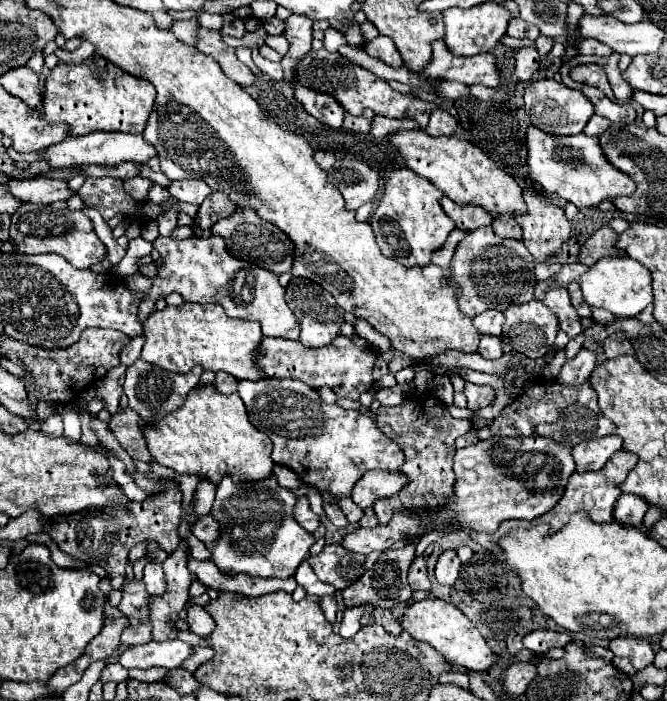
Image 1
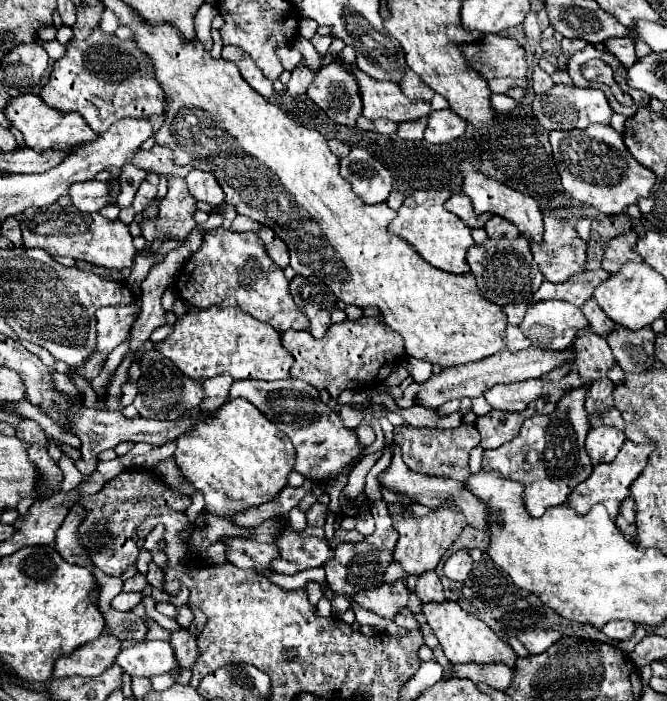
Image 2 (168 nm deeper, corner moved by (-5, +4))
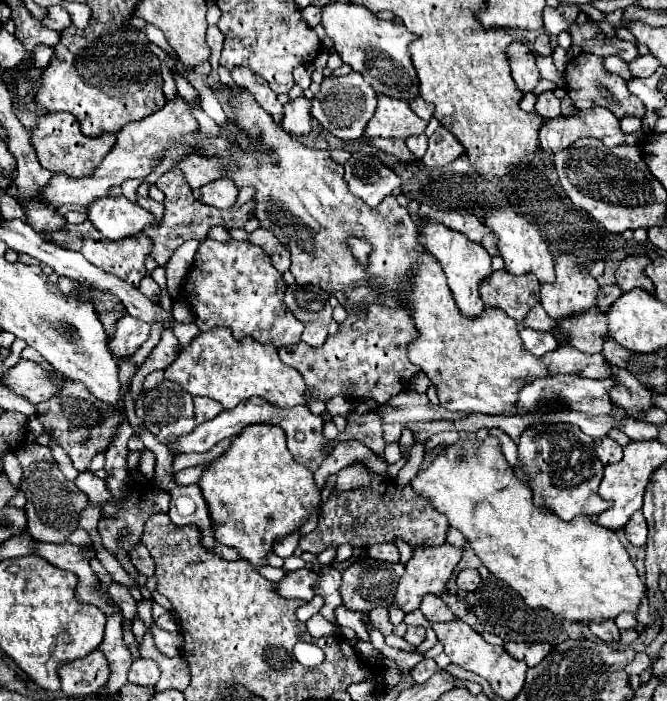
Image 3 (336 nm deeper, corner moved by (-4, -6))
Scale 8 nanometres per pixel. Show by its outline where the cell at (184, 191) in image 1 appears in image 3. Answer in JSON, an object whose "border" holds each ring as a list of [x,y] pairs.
{"border":[[[224,177],[224,179],[216,179],[214,183],[194,189],[194,197],[216,209],[230,209],[236,203],[238,187],[232,179]]]}

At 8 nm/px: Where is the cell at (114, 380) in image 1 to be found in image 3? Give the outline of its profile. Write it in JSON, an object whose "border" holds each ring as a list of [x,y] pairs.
{"border":[[[164,329],[160,343],[154,347],[154,351],[150,353],[150,357],[140,365],[140,369],[136,371],[136,375],[140,379],[144,379],[148,373],[152,373],[156,369],[166,369],[176,359],[178,351],[180,351],[180,343],[178,343],[176,335],[170,329]]]}

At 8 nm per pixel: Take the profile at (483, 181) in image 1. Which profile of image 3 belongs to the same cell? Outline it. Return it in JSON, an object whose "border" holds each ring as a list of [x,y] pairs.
{"border":[[[494,207],[486,209],[486,225],[492,229],[492,233],[498,235],[498,249],[500,255],[504,257],[506,271],[510,275],[536,275],[540,283],[554,283],[554,257],[550,255],[544,239],[540,237],[540,231],[536,225],[526,221],[522,215],[518,215],[510,207]]]}

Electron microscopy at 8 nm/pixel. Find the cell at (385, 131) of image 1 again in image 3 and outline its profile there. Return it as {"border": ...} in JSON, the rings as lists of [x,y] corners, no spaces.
{"border":[[[426,135],[408,137],[408,139],[406,139],[406,145],[408,145],[408,149],[410,149],[418,159],[422,159],[424,153],[426,153],[426,147],[428,147],[428,137],[426,137]]]}

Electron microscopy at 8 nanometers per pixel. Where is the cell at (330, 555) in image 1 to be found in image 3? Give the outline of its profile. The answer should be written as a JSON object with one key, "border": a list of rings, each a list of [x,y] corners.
{"border":[[[370,557],[352,563],[342,573],[340,593],[344,607],[358,613],[368,613],[374,607],[390,607],[402,575],[402,563],[384,563]]]}

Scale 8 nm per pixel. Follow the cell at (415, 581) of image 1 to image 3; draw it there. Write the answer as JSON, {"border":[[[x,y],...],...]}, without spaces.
{"border":[[[426,595],[424,601],[422,601],[420,611],[424,613],[424,617],[430,623],[448,623],[448,621],[456,619],[454,613],[446,607],[446,603],[440,597],[436,597],[436,595]]]}

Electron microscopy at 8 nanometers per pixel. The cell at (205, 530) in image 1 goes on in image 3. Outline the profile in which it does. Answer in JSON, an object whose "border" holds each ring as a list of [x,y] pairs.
{"border":[[[308,569],[288,573],[280,583],[276,583],[278,593],[286,599],[304,599],[310,601],[314,597],[314,585],[318,583],[318,575]]]}

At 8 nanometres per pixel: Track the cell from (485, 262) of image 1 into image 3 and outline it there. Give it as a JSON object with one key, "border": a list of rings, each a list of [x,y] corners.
{"border":[[[494,271],[480,287],[482,301],[490,307],[502,309],[516,323],[526,319],[528,311],[538,303],[540,283],[534,275],[514,277],[508,271]]]}

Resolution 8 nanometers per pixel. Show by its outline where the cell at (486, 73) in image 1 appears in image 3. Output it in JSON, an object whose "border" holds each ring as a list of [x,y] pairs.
{"border":[[[512,43],[508,47],[508,55],[510,55],[512,77],[518,89],[524,93],[534,91],[534,87],[540,83],[542,77],[540,77],[540,71],[536,67],[536,57],[530,51],[530,47],[524,43]]]}

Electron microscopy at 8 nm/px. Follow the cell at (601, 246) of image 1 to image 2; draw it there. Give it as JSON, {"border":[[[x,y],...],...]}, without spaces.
{"border":[[[627,231],[627,233],[621,233],[621,235],[613,237],[613,239],[609,239],[607,247],[605,247],[605,255],[603,255],[601,267],[605,271],[609,271],[609,273],[615,273],[627,261],[641,261],[641,257],[633,249],[637,237],[639,235],[635,231]]]}

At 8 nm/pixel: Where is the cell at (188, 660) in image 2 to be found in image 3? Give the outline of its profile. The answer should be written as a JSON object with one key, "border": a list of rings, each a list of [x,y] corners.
{"border":[[[156,623],[150,625],[150,633],[154,637],[154,643],[156,647],[166,655],[166,657],[178,657],[182,653],[182,635],[176,631],[176,633],[170,633],[170,631],[164,631],[160,629]]]}

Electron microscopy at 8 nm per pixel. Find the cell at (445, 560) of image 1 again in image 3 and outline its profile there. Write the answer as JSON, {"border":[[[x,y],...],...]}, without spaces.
{"border":[[[464,569],[458,573],[456,577],[456,583],[460,589],[464,591],[474,591],[478,585],[480,585],[480,575],[476,569]]]}

